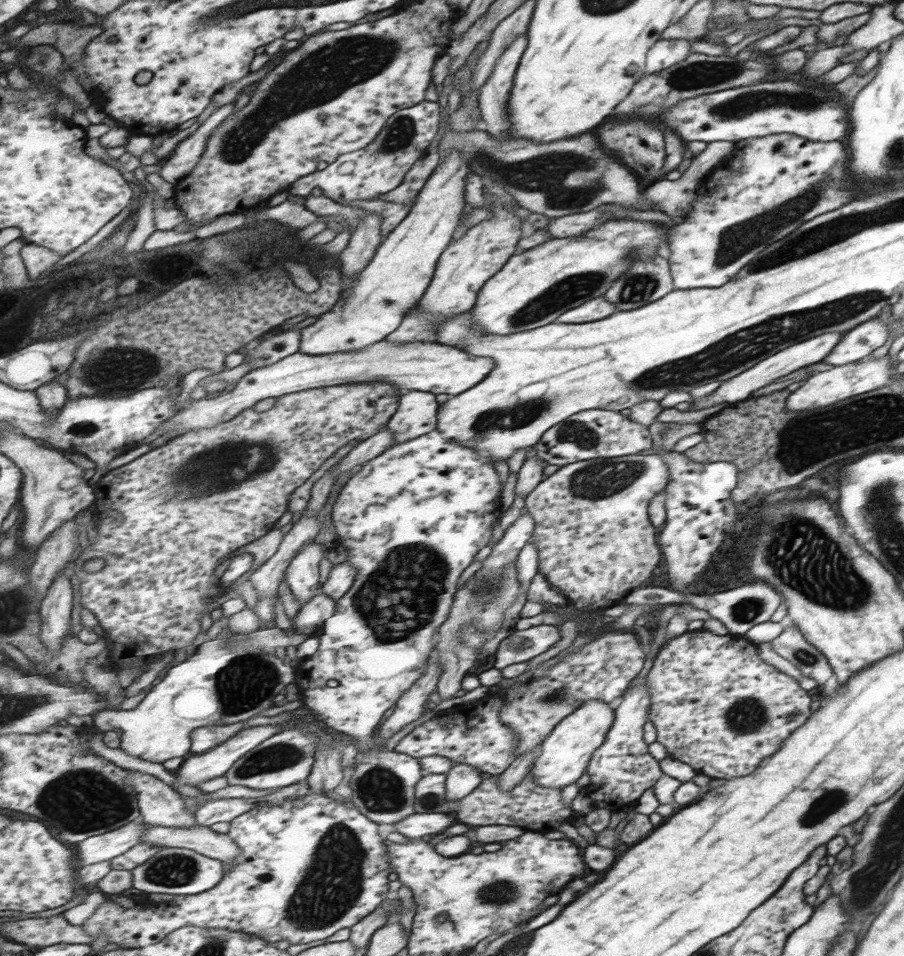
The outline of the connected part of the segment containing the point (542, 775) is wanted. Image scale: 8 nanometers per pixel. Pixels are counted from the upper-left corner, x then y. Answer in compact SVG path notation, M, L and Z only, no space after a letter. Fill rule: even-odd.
M589 701L562 718L539 744L538 757L529 772L534 776L534 781L547 788L563 788L575 782L586 772L585 766L589 764L594 751L606 740L613 722L614 710L601 701Z

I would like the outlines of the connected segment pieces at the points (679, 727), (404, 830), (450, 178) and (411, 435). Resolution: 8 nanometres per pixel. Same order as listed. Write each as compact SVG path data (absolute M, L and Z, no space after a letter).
M705 630L685 631L683 634L668 640L661 646L653 660L650 671L646 674L647 692L650 694L650 725L656 728L656 741L665 747L666 754L679 762L688 764L693 770L705 774L711 779L739 778L747 776L749 772L754 772L763 760L782 748L790 734L805 725L811 716L811 698L808 692L802 689L799 682L790 675L783 674L770 663L763 662L757 656L757 645L750 640L745 640L743 635L733 635L729 632L723 636L717 636Z
M420 808L407 819L387 829L397 832L409 839L419 839L423 836L434 836L442 834L445 829L451 826L455 821L447 813L442 811L428 811Z
M447 149L440 165L430 174L427 184L418 194L405 222L401 222L386 235L377 249L373 260L365 267L355 284L345 288L339 302L311 325L302 328L301 354L327 356L331 354L354 353L369 349L385 341L400 327L407 313L419 305L423 295L430 288L440 258L452 240L452 232L458 225L462 209L465 208L463 192L465 176L470 172L466 158L458 150Z
M405 391L398 413L387 424L396 436L394 445L412 441L435 430L440 404L437 395L432 392Z

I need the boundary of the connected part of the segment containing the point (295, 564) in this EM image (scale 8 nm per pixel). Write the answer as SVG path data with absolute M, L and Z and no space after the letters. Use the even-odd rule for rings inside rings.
M311 543L303 549L286 570L286 580L302 607L321 593L319 566L323 560L323 545Z

